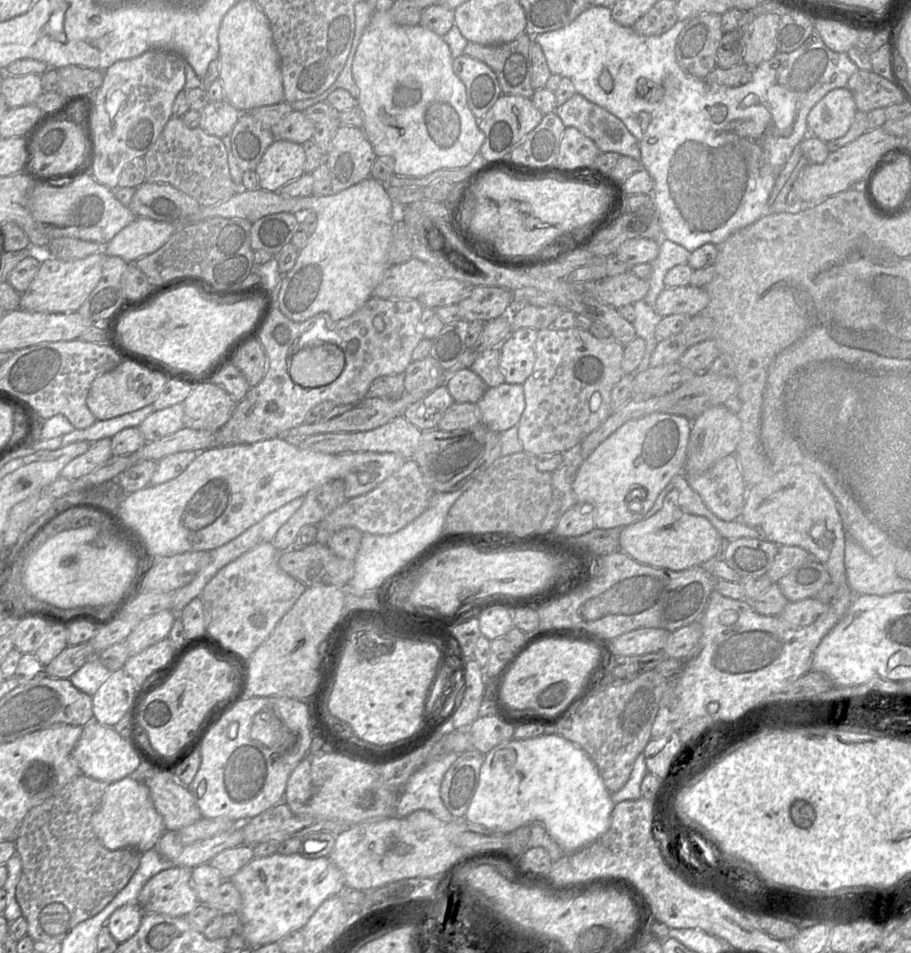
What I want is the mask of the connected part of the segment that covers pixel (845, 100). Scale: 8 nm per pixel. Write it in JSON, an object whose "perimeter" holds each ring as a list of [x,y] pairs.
{"perimeter":[[[846,88],[828,92],[809,112],[808,135],[824,142],[844,136],[857,112],[852,93]]]}

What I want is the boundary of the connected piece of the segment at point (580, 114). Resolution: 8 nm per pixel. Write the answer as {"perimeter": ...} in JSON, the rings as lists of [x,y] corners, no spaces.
{"perimeter":[[[575,93],[564,104],[557,106],[554,112],[565,127],[574,127],[579,130],[596,144],[601,153],[616,152],[621,156],[630,156],[641,163],[639,142],[623,122],[604,108],[588,101],[582,95]]]}

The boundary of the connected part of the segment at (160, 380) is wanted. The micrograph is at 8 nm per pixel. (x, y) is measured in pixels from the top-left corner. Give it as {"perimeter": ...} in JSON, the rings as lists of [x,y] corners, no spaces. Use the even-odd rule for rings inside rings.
{"perimeter":[[[132,361],[120,362],[92,382],[86,404],[96,420],[108,420],[152,404],[166,384],[165,378],[137,365]]]}

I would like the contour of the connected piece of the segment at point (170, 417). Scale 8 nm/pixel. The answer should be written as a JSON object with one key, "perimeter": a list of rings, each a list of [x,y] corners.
{"perimeter":[[[178,403],[152,412],[138,428],[146,442],[153,442],[184,427],[183,418],[183,405]]]}

